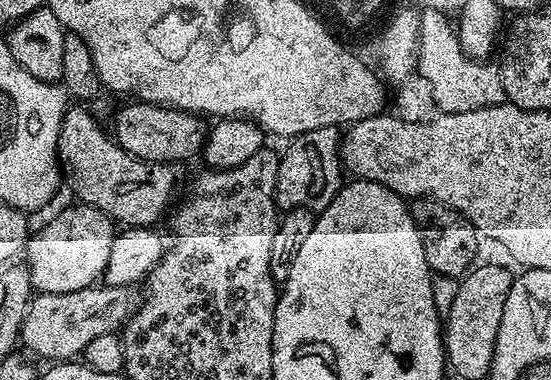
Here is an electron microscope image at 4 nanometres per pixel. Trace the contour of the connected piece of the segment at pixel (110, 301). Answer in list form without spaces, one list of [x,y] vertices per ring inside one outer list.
[[[93,286],[74,290],[70,294],[33,295],[20,325],[19,343],[33,352],[33,357],[41,356],[44,362],[68,362],[79,357],[94,342],[107,332],[116,332],[128,317],[136,311],[138,300],[131,296],[128,288]]]

